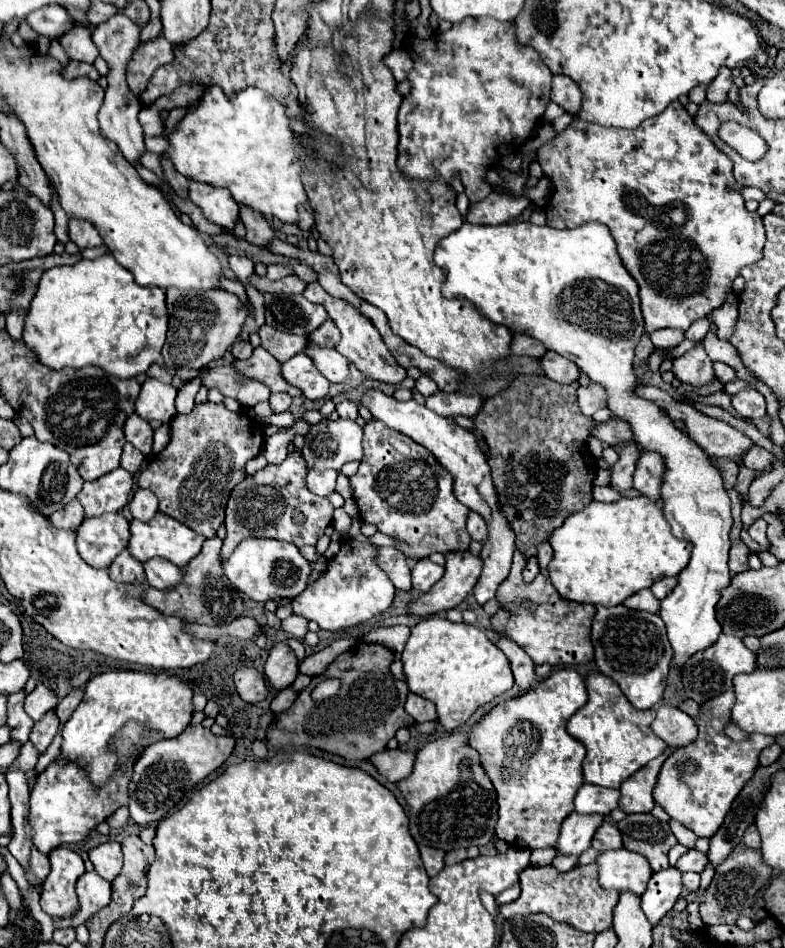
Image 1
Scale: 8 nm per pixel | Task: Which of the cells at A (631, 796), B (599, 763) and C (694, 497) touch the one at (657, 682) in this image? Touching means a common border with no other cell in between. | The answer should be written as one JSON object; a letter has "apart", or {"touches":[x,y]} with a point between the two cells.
{"A":"apart","B":{"touches":[623,692]},"C":{"touches":[667,637]}}

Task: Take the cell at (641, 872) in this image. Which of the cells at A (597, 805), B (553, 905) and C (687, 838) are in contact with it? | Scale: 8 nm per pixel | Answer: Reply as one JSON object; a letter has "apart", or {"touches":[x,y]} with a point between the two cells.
{"A":"apart","B":{"touches":[598,881]},"C":"apart"}

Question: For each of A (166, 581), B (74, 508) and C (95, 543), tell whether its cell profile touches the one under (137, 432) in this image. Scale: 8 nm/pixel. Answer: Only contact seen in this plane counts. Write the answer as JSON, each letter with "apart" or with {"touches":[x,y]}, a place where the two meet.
{"A":"apart","B":"apart","C":"apart"}

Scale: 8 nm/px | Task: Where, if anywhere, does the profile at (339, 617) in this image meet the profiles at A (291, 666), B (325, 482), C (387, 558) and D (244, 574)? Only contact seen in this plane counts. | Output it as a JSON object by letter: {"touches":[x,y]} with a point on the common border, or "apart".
{"A":"apart","B":"apart","C":{"touches":[383,570]},"D":{"touches":[301,592]}}

